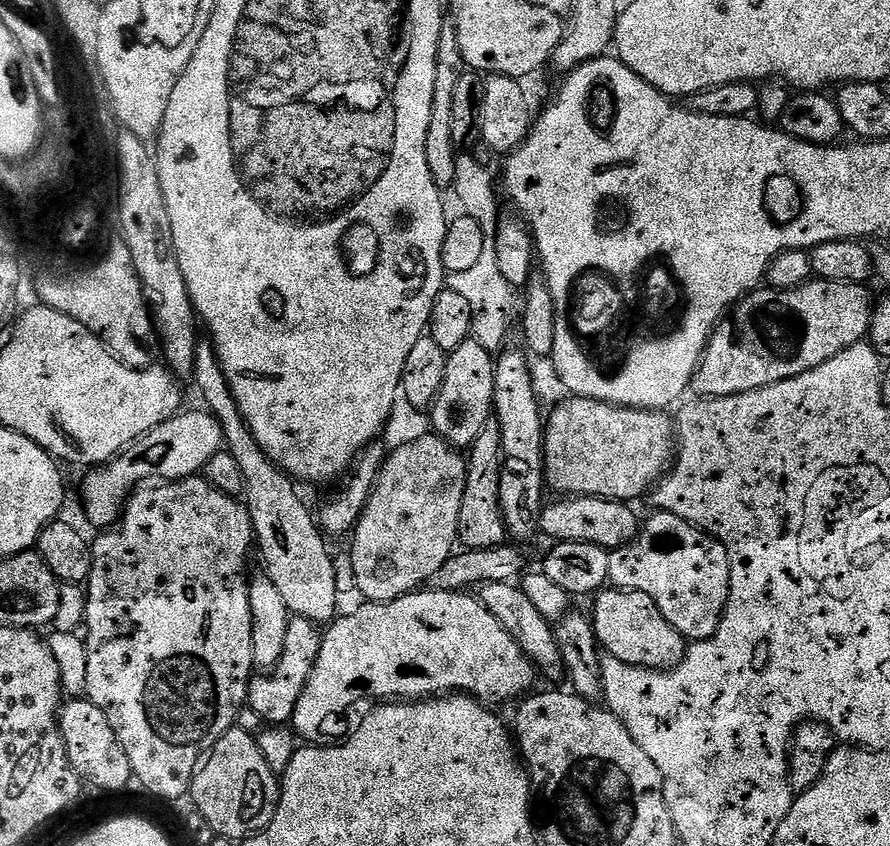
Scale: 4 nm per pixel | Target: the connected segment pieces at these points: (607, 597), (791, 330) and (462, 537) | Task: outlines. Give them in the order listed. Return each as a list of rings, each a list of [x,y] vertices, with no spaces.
[[[609,587],[595,597],[596,605],[590,609],[596,640],[601,649],[617,656],[621,665],[629,668],[648,668],[651,672],[669,672],[684,661],[686,641],[682,633],[674,630],[658,610],[654,598],[641,592],[626,592]]]
[[[809,278],[793,288],[757,286],[717,324],[704,347],[691,387],[700,398],[733,396],[822,366],[834,354],[861,343],[872,321],[874,296],[851,280]]]
[[[493,418],[482,426],[478,438],[474,438],[471,448],[467,449],[466,490],[462,494],[460,511],[460,531],[458,540],[465,549],[493,548],[505,543],[506,529],[500,505],[500,462],[502,450],[502,430]]]

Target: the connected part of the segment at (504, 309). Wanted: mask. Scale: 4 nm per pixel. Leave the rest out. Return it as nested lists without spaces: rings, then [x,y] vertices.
[[[460,154],[456,158],[451,191],[456,192],[456,200],[460,203],[459,211],[463,215],[474,218],[474,222],[478,222],[478,226],[482,226],[484,241],[482,242],[482,255],[479,256],[478,263],[471,270],[447,273],[446,287],[462,294],[462,298],[466,298],[466,303],[470,306],[471,339],[486,346],[488,352],[496,354],[509,343],[508,331],[514,328],[514,313],[518,308],[517,297],[516,300],[512,297],[514,295],[513,286],[510,282],[506,282],[502,270],[498,267],[498,253],[494,250],[498,222],[502,215],[502,210],[499,210],[500,206],[496,202],[498,184],[497,181],[496,184],[492,181],[492,172],[482,161],[475,160],[472,156]]]

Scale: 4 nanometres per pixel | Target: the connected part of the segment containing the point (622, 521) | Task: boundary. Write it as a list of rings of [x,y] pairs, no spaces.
[[[569,496],[567,498],[556,498],[556,501],[545,503],[540,514],[541,533],[545,532],[552,542],[586,542],[596,544],[598,547],[611,550],[628,544],[638,531],[638,519],[631,512],[629,505],[623,500],[608,500],[605,496]]]

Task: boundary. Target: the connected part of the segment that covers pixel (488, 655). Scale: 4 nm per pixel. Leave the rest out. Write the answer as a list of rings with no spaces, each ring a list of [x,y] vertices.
[[[417,590],[385,604],[364,602],[361,605],[361,608],[354,609],[349,616],[341,615],[333,620],[331,624],[327,625],[326,631],[323,633],[318,662],[314,664],[314,670],[306,684],[306,690],[302,692],[302,698],[298,700],[298,706],[290,721],[291,727],[301,741],[312,746],[331,746],[337,743],[341,739],[340,723],[343,722],[344,715],[355,704],[360,704],[363,700],[376,700],[372,702],[419,702],[439,698],[445,694],[463,694],[472,697],[473,700],[480,701],[485,706],[497,706],[496,704],[504,704],[507,700],[517,699],[516,701],[519,701],[525,694],[533,691],[532,683],[538,680],[535,666],[524,656],[524,651],[520,649],[518,642],[514,642],[514,638],[510,638],[510,634],[506,634],[502,622],[498,622],[498,618],[494,614],[490,614],[490,610],[486,610],[486,606],[480,603],[475,595],[462,592],[441,592],[439,590]]]

